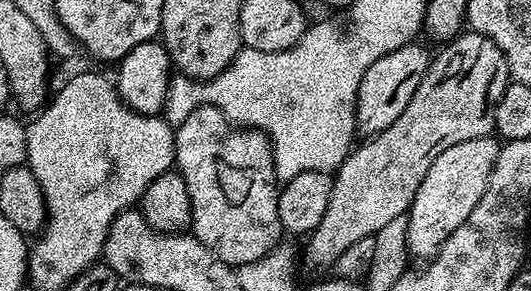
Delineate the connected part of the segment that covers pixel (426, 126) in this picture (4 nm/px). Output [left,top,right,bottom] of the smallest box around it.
[302,30,510,268]

